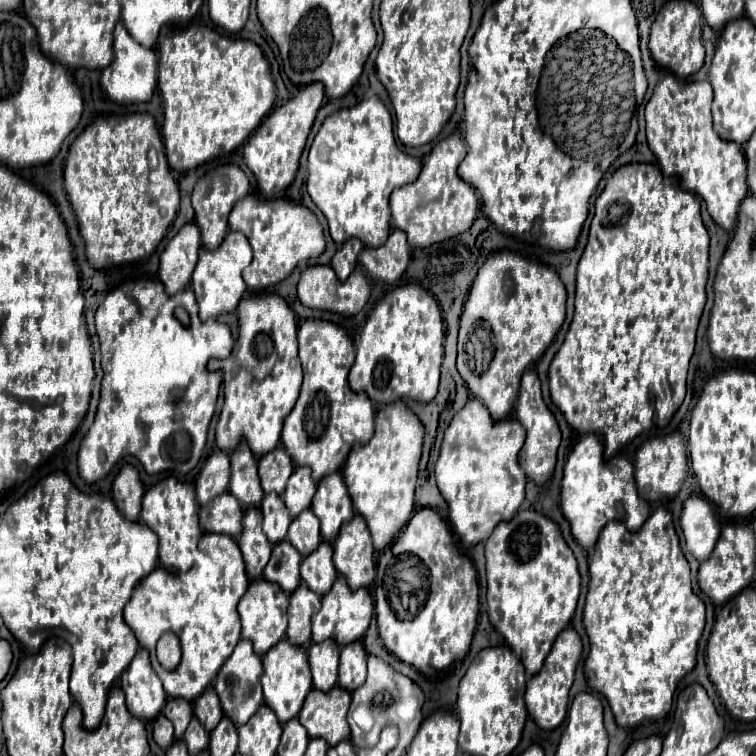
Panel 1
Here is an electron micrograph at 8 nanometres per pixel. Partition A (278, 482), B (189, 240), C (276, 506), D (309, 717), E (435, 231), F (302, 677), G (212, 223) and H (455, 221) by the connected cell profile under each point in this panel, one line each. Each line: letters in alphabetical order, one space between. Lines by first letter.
A
B
C
D
E H
F
G

